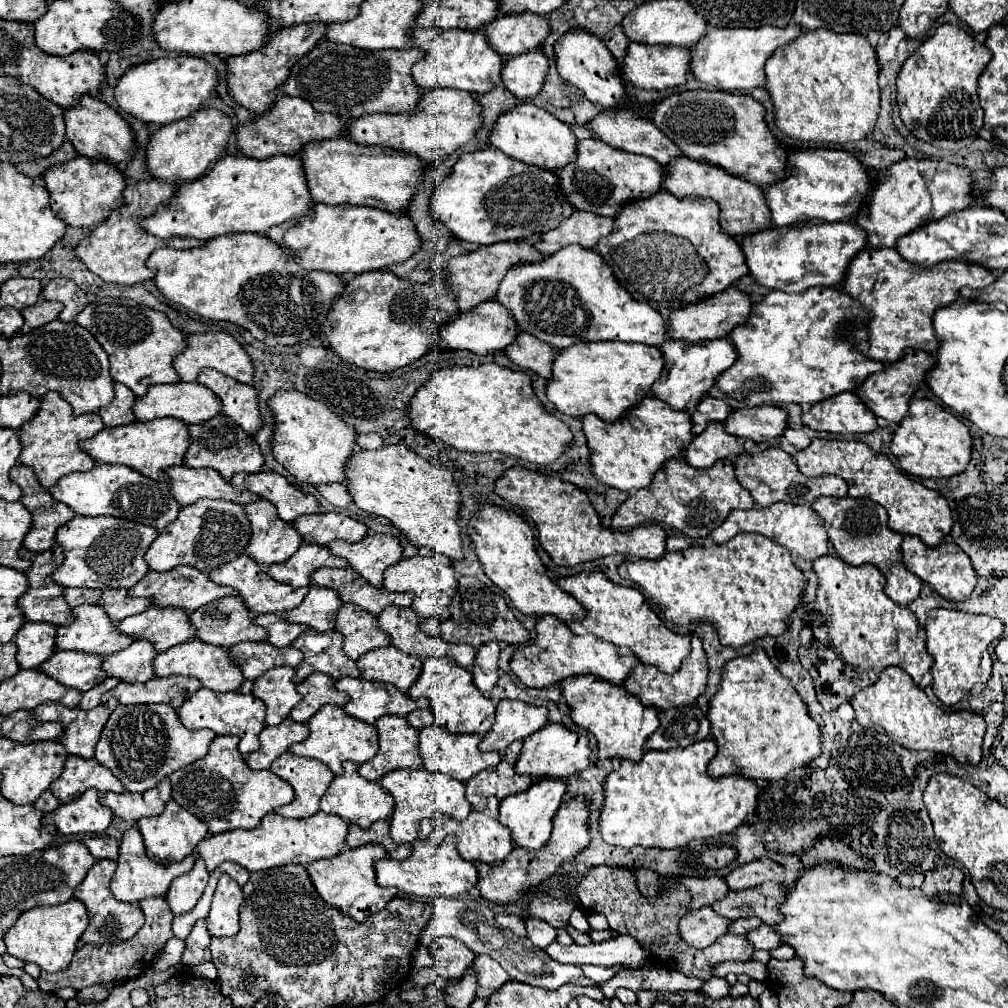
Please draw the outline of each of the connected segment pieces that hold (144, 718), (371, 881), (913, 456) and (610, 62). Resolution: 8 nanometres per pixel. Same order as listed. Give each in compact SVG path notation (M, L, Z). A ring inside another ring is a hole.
M117 705L103 727L101 739L95 747L95 759L109 767L113 775L131 793L153 789L163 777L207 755L215 733L209 729L191 731L183 727L173 707L157 705Z
M367 845L357 849L347 849L343 855L337 855L335 859L321 859L317 863L311 863L307 867L319 895L331 903L341 913L363 921L367 915L381 911L391 897L387 897L387 889L381 889L375 883L375 861L387 857L387 851L379 845Z
M911 399L907 415L893 433L891 451L897 457L901 469L909 475L951 477L965 471L965 465L971 459L971 435L959 417L949 413L945 407L931 399Z
M571 29L567 31L557 43L555 43L555 63L559 75L575 85L591 103L599 103L605 109L617 109L625 103L625 87L619 79L619 65L617 59L609 53L603 39L597 35L591 35L583 29Z

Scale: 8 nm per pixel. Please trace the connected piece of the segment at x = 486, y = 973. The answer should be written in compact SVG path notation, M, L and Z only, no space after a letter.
M477 955L473 965L477 971L477 983L489 991L497 991L503 983L507 983L511 979L507 975L507 971L489 955Z

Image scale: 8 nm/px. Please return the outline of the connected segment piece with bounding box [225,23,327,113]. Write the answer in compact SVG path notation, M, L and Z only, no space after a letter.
M303 23L303 25L295 25L295 27L287 27L281 31L275 31L269 35L267 43L251 53L245 55L237 55L237 57L227 57L227 91L229 95L243 105L245 109L253 111L253 113L263 113L267 111L273 101L275 101L275 91L277 85L281 85L291 67L305 55L309 53L319 39L325 37L325 23Z

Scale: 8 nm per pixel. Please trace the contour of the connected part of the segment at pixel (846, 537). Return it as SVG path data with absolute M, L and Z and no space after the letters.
M819 497L811 503L811 507L823 517L829 541L833 543L837 555L843 561L847 561L849 565L863 565L863 563L875 565L887 577L885 593L899 605L909 605L919 595L923 581L905 567L901 555L903 535L889 529L887 511L879 503L871 499L853 499L853 497L841 497L841 499Z

